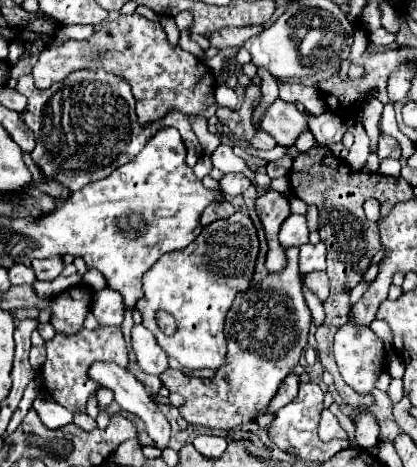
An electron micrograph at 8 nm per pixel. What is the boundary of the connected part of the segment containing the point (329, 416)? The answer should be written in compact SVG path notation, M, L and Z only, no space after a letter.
M324 410L322 412L322 418L320 418L320 438L322 440L334 440L334 438L346 438L346 430L340 428L338 424L338 418L330 412L330 410Z

